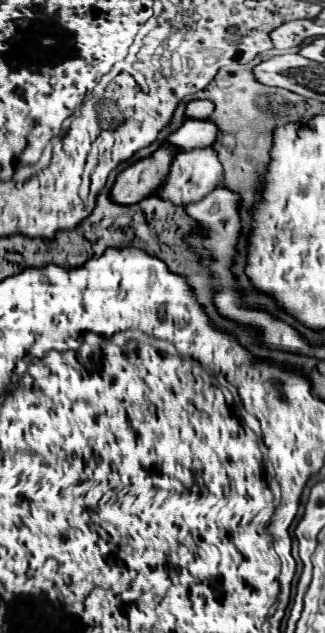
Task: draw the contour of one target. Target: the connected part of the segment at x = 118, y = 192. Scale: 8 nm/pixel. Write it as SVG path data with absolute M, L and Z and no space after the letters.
M162 143L152 155L138 159L128 169L124 169L112 187L112 201L120 205L132 205L154 193L170 173L176 147Z

